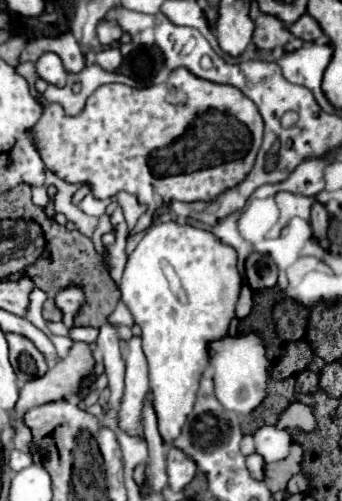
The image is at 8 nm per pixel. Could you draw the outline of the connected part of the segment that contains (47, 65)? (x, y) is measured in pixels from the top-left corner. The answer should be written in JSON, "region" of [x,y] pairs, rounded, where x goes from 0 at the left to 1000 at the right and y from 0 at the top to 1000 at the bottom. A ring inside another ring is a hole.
{"region":[[[158,104],[117,112],[117,120],[105,124],[105,140],[111,140],[111,152],[152,172],[187,172],[199,156],[199,144],[181,132],[181,120]]]}

